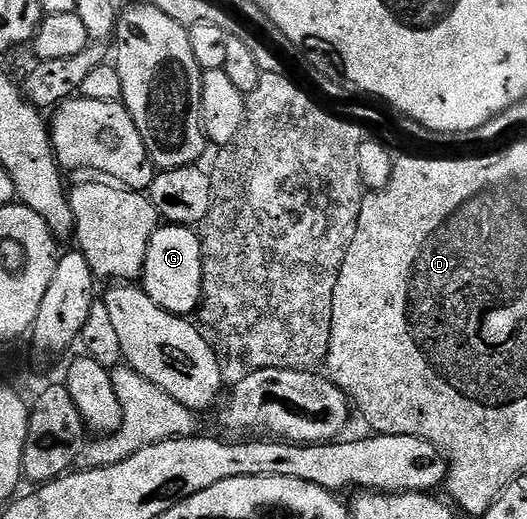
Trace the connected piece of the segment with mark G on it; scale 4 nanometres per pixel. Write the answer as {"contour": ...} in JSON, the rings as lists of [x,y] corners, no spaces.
{"contour":[[[160,224],[155,230],[153,239],[149,239],[149,251],[145,251],[145,263],[143,264],[143,276],[141,287],[165,311],[169,311],[178,317],[190,318],[191,312],[200,308],[203,299],[203,239],[192,226]]]}

